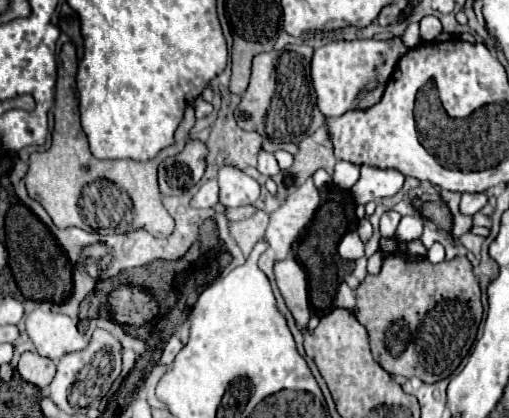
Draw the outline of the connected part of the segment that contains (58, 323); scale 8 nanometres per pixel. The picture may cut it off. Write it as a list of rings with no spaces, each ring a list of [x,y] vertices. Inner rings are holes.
[[[35,308],[27,314],[25,326],[37,352],[59,362],[63,354],[83,350],[87,346],[87,340],[83,338],[83,334],[79,334],[78,321],[79,316],[73,320],[65,314]]]

